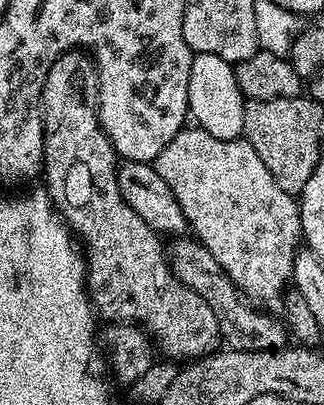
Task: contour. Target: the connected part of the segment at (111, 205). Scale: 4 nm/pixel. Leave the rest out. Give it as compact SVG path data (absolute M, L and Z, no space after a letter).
M77 49L65 52L49 68L43 85L43 169L42 181L51 205L71 227L72 235L81 243L87 260L87 290L93 309L104 323L125 322L143 327L157 343L157 350L167 360L204 358L220 345L217 316L209 304L185 288L167 263L164 243L153 228L145 224L121 196L118 187L117 155L109 136L99 122L99 68L90 54Z

